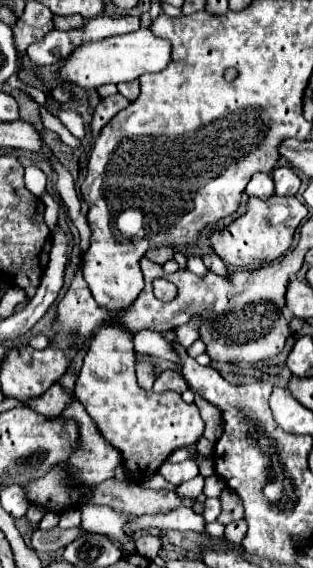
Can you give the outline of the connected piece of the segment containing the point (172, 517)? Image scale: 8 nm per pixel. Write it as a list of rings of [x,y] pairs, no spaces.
[[[179,506],[179,508],[173,508],[173,510],[169,510],[169,512],[165,512],[165,514],[153,514],[153,516],[137,516],[137,518],[133,518],[129,524],[125,524],[125,536],[127,538],[133,538],[133,534],[137,534],[137,532],[143,532],[143,528],[145,530],[181,530],[181,532],[187,532],[187,530],[193,530],[193,532],[199,532],[199,534],[205,534],[205,536],[209,536],[207,532],[205,532],[205,518],[203,516],[199,516],[199,514],[193,514],[193,510],[191,508],[183,508],[183,506]]]

